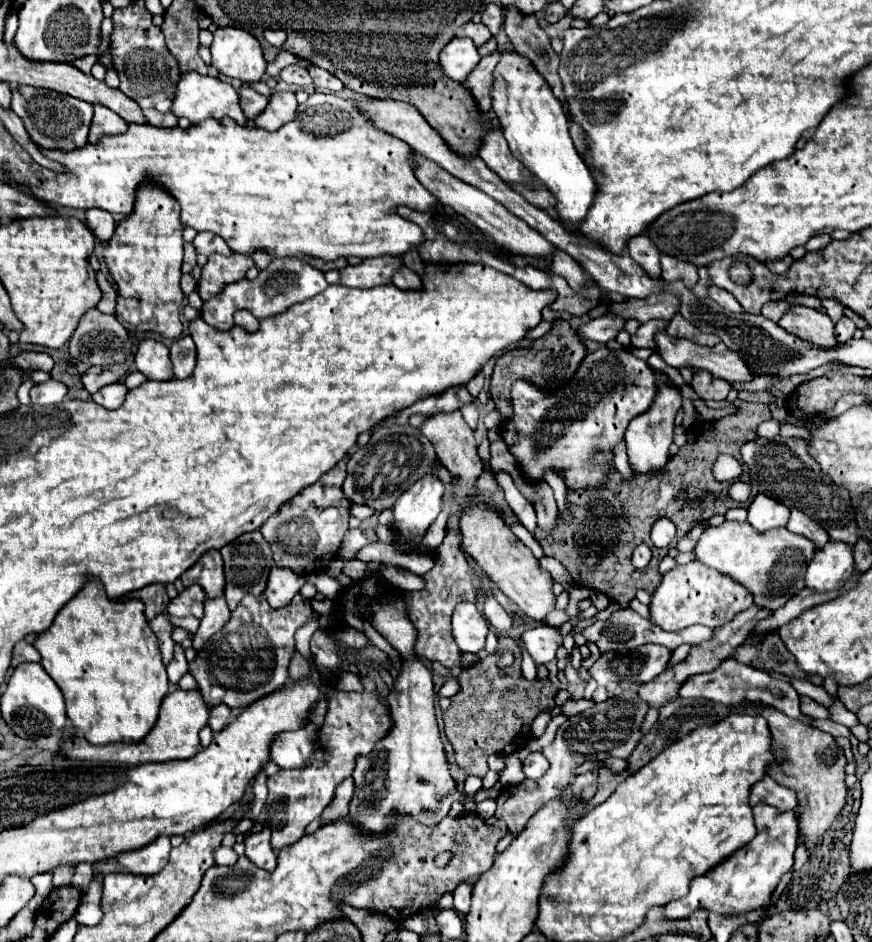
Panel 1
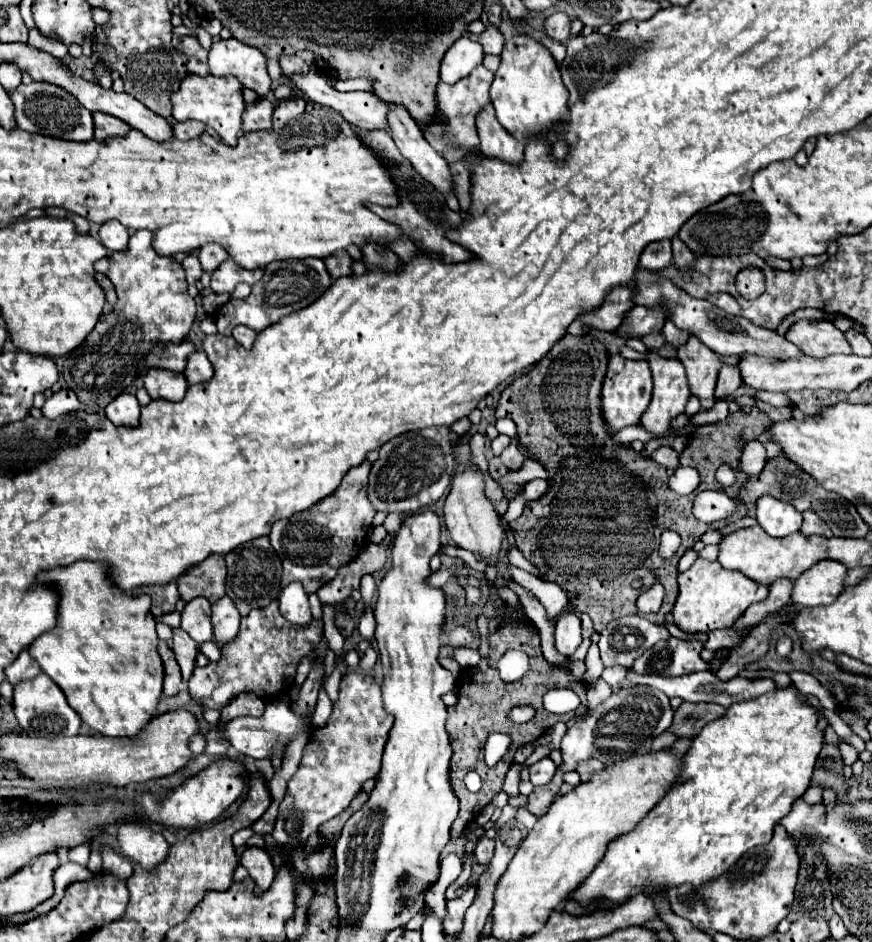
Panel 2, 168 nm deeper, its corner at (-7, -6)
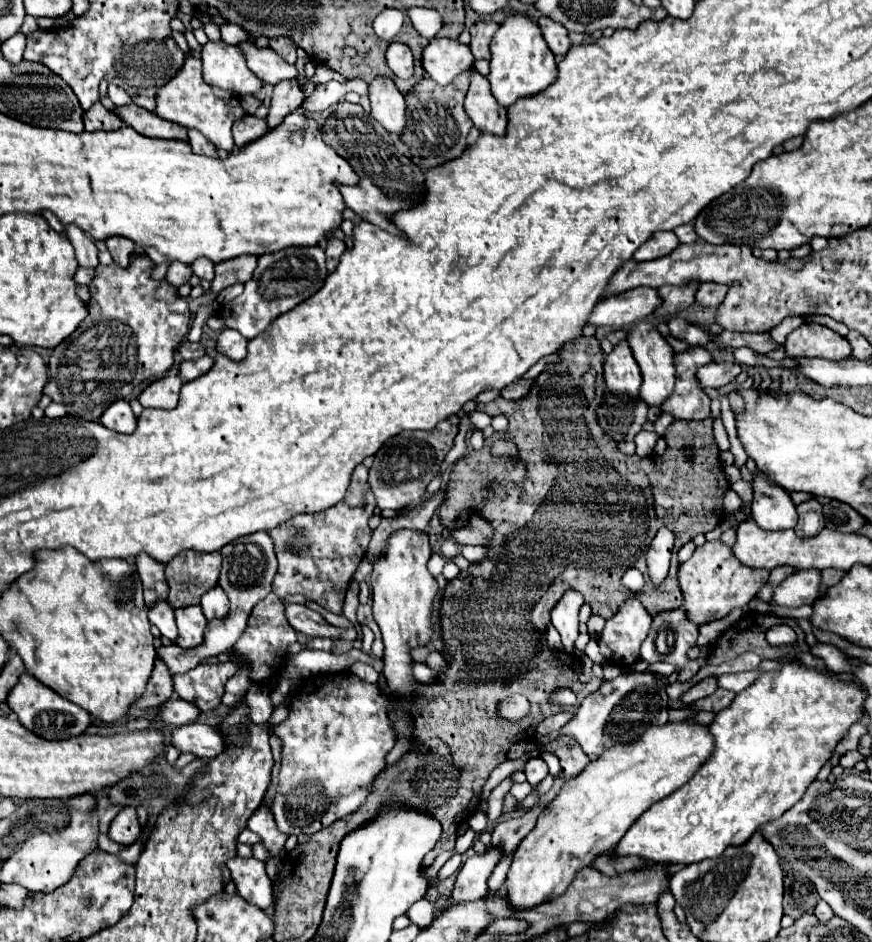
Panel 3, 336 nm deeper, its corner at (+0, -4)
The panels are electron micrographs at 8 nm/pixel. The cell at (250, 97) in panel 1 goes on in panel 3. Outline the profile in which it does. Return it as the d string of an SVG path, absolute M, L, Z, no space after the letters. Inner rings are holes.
M245 115L233 123L233 139L235 139L237 147L243 147L243 145L251 143L253 139L259 139L267 131L269 131L269 127L267 127L265 119L259 119L255 115Z

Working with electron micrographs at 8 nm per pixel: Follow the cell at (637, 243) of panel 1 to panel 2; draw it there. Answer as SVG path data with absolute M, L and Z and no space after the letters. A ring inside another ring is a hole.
M670 239L654 241L640 255L640 267L648 269L648 271L660 271L660 269L668 267L670 261L672 261L672 245L670 245Z

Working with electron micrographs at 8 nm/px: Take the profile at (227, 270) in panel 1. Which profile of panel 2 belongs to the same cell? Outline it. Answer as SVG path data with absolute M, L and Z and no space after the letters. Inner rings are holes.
M226 259L212 273L212 285L210 287L214 293L232 293L238 283L254 285L256 281L260 281L260 277L262 277L262 269L244 271L242 267L236 267L236 263L232 263L232 259Z

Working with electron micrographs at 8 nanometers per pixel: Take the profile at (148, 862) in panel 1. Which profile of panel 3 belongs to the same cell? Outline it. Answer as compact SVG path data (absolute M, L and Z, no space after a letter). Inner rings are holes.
M121 809L113 819L109 837L119 845L133 845L141 837L141 825L135 809Z

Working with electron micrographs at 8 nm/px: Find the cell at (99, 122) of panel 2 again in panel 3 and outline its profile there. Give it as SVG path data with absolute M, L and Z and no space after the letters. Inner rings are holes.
M99 101L89 111L85 111L83 119L85 119L85 131L99 131L99 129L113 131L125 125L119 117L115 117L115 113L109 113Z

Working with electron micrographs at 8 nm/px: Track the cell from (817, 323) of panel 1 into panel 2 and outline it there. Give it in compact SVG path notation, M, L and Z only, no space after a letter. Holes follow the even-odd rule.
M800 321L794 323L792 329L786 333L786 337L804 353L810 357L828 357L834 353L850 355L850 343L846 341L844 333L836 329L830 321Z

